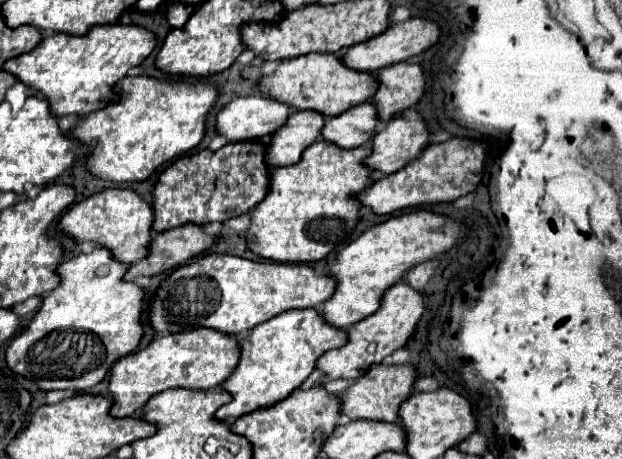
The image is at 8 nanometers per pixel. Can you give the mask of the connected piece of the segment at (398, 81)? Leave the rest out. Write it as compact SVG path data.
M392 64L376 74L376 94L372 104L380 122L388 122L396 112L412 108L424 94L424 74L418 64Z

